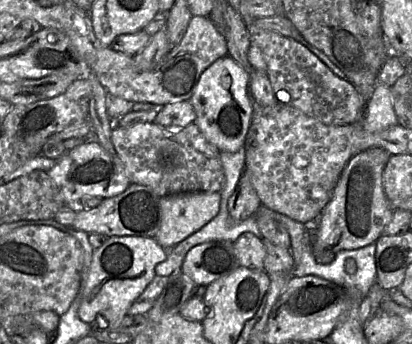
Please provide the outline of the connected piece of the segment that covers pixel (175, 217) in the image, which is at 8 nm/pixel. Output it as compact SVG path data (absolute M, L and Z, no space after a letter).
M181 192L160 197L158 244L169 249L200 230L219 212L221 193Z

